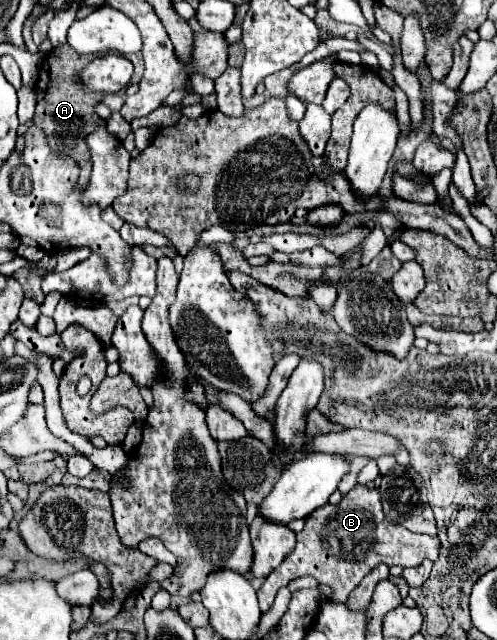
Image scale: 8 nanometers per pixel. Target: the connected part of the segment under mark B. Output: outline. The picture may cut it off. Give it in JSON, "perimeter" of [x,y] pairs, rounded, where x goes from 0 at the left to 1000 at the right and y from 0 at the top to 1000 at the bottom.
{"perimeter":[[[716,758],[680,789],[660,786],[656,792],[632,795],[612,817],[612,827],[596,833],[596,858],[555,886],[519,920],[519,939],[527,958],[535,958],[563,917],[575,917],[588,905],[608,898],[624,898],[640,905],[648,914],[668,920],[668,939],[692,942],[712,917],[761,883],[773,880],[781,886],[837,886],[853,873],[877,877],[885,867],[885,842],[869,836],[841,836],[821,830],[809,820],[785,820],[769,802],[765,770],[757,764],[740,764],[732,758]]]}

